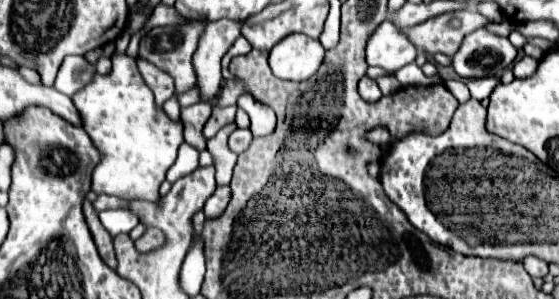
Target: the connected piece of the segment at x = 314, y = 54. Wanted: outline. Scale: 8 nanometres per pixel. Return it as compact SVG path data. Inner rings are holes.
M289 34L273 46L269 66L277 78L301 82L311 78L323 62L323 46L305 34Z

